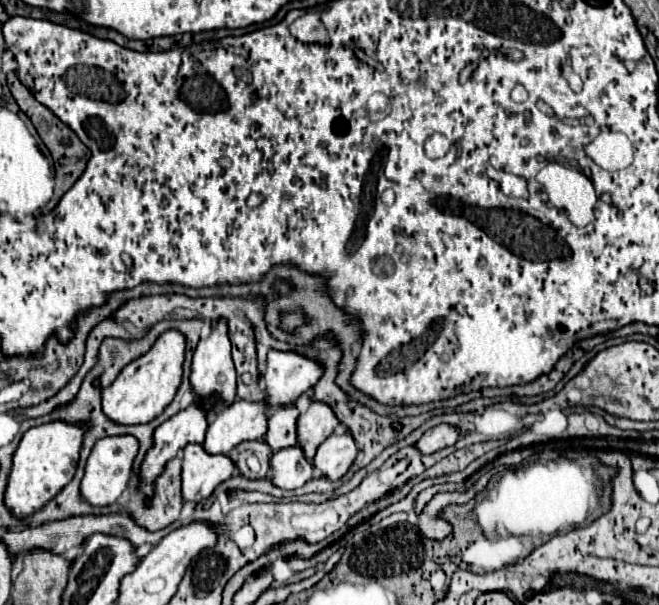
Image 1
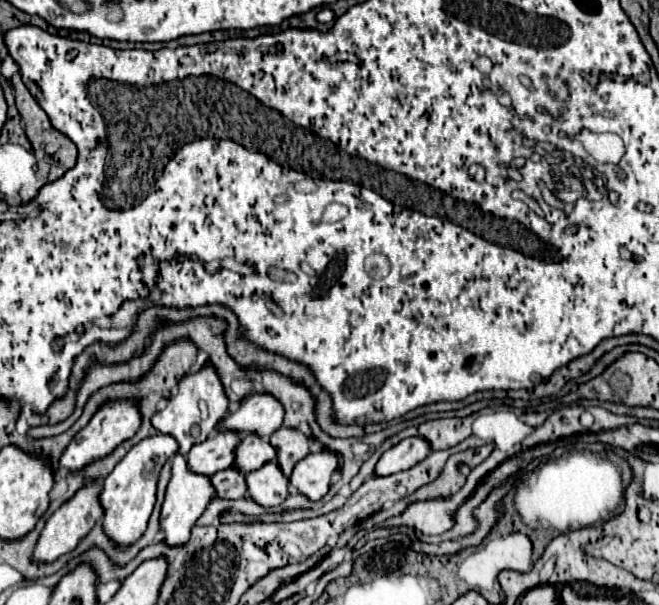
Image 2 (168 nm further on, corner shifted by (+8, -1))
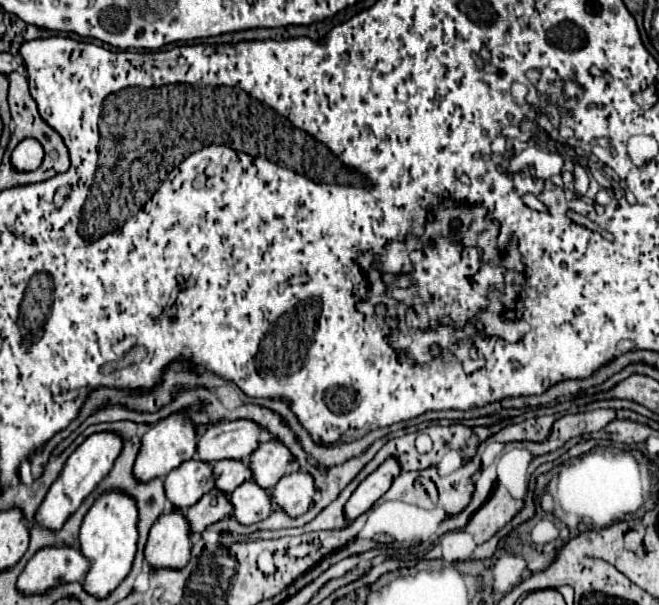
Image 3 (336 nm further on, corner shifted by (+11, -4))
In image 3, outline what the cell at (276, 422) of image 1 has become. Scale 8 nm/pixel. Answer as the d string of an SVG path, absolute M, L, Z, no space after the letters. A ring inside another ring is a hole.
M216 461L212 465L214 471L214 487L224 495L230 495L238 485L252 479L252 471L244 461Z

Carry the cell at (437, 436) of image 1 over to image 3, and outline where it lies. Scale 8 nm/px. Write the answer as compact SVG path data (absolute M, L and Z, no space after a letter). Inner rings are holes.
M392 457L388 461L384 461L374 473L370 473L360 485L358 489L352 493L352 497L348 499L346 507L344 507L344 515L346 521L350 523L352 519L358 519L362 513L366 513L392 485L392 479L400 473L398 461Z

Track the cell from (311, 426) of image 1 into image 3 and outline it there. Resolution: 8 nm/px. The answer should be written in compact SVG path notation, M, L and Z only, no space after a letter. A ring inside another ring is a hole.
M266 441L258 445L258 449L250 455L248 467L252 467L252 479L264 489L272 491L272 487L286 473L288 463L292 461L290 451L278 441Z

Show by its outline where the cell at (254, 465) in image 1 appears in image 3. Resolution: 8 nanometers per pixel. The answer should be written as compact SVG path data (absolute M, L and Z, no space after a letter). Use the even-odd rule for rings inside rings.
M214 489L206 493L196 505L188 507L184 511L184 517L188 519L190 533L200 535L208 525L218 523L220 519L228 517L230 513L232 513L232 505L228 503L228 499L220 491Z

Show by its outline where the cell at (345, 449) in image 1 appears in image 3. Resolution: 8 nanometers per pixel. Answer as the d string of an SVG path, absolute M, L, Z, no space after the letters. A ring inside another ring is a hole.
M296 471L292 475L282 477L276 487L272 489L272 503L278 505L288 517L300 517L304 515L310 505L312 497L316 493L314 481L308 473Z

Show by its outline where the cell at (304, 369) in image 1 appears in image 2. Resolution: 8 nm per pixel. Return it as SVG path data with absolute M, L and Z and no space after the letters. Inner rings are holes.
M273 394L249 396L241 402L241 408L223 420L225 428L235 432L257 432L269 438L283 424L283 404Z

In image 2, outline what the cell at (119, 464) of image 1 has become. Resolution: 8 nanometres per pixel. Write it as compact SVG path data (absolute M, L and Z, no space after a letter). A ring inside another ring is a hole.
M101 482L83 484L83 488L79 488L79 492L75 492L75 496L71 500L67 500L59 510L55 510L51 514L51 518L47 520L47 524L39 536L39 542L35 546L35 554L33 554L35 560L53 562L61 554L71 552L77 546L77 542L93 528L93 524L103 518L103 508L99 508L99 488L103 488Z

